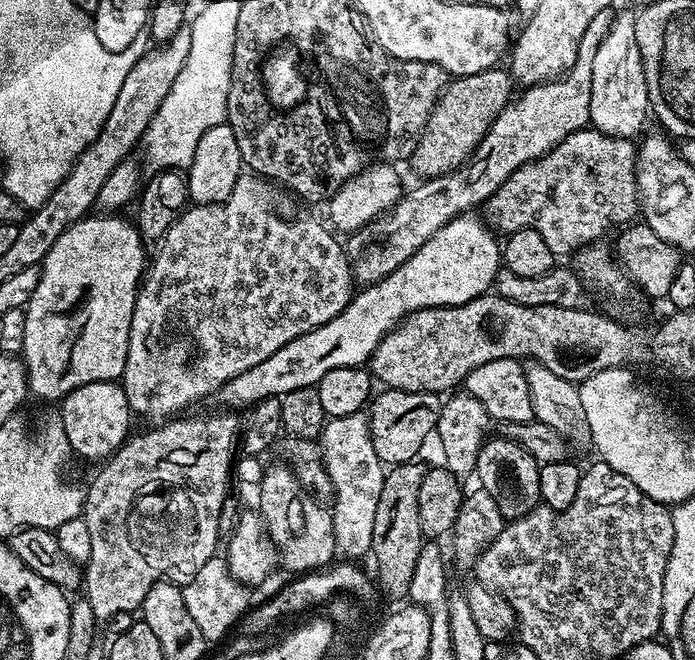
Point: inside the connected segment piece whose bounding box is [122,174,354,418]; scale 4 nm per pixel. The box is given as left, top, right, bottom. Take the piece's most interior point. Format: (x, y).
(244, 281)

